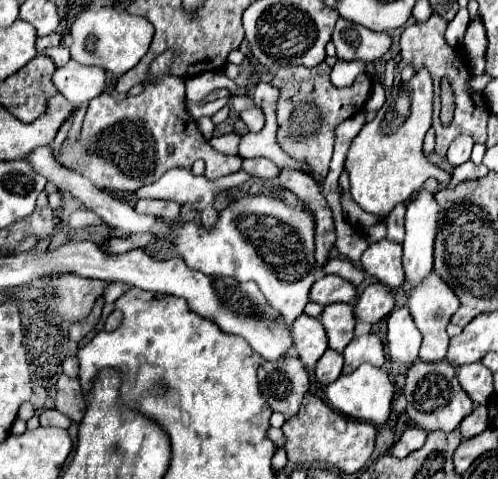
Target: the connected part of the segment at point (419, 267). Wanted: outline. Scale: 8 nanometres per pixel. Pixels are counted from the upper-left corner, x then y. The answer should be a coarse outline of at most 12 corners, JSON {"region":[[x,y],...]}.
{"region":[[430,193],[408,203],[404,287],[432,273],[440,207]]}

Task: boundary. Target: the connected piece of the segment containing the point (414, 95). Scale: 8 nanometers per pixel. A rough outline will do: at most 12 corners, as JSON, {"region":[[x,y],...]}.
{"region":[[426,69],[394,85],[354,137],[352,199],[378,217],[428,177],[432,125]]}

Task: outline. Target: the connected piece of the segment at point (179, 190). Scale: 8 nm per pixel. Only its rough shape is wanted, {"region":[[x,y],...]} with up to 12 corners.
{"region":[[192,169],[166,171],[138,199],[190,203],[212,227],[216,195],[246,183],[242,169],[210,181]]}

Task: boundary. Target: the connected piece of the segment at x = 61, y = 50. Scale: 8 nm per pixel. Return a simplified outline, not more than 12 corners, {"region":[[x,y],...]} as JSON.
{"region":[[64,45],[44,49],[58,67],[70,61],[70,51]]}

